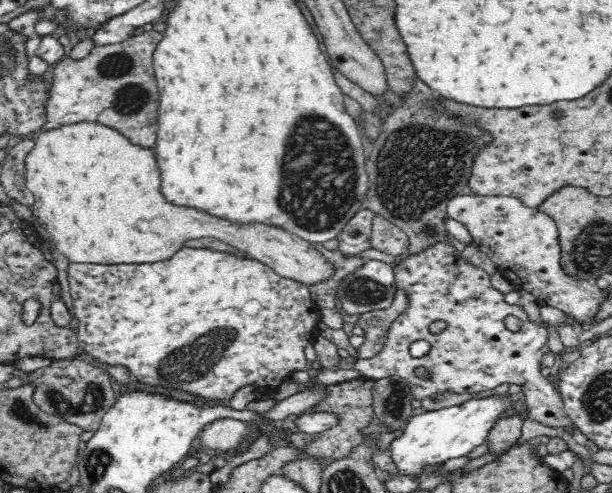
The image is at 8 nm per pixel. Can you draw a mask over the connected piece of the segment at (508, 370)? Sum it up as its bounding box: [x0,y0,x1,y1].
[358,242,587,447]

